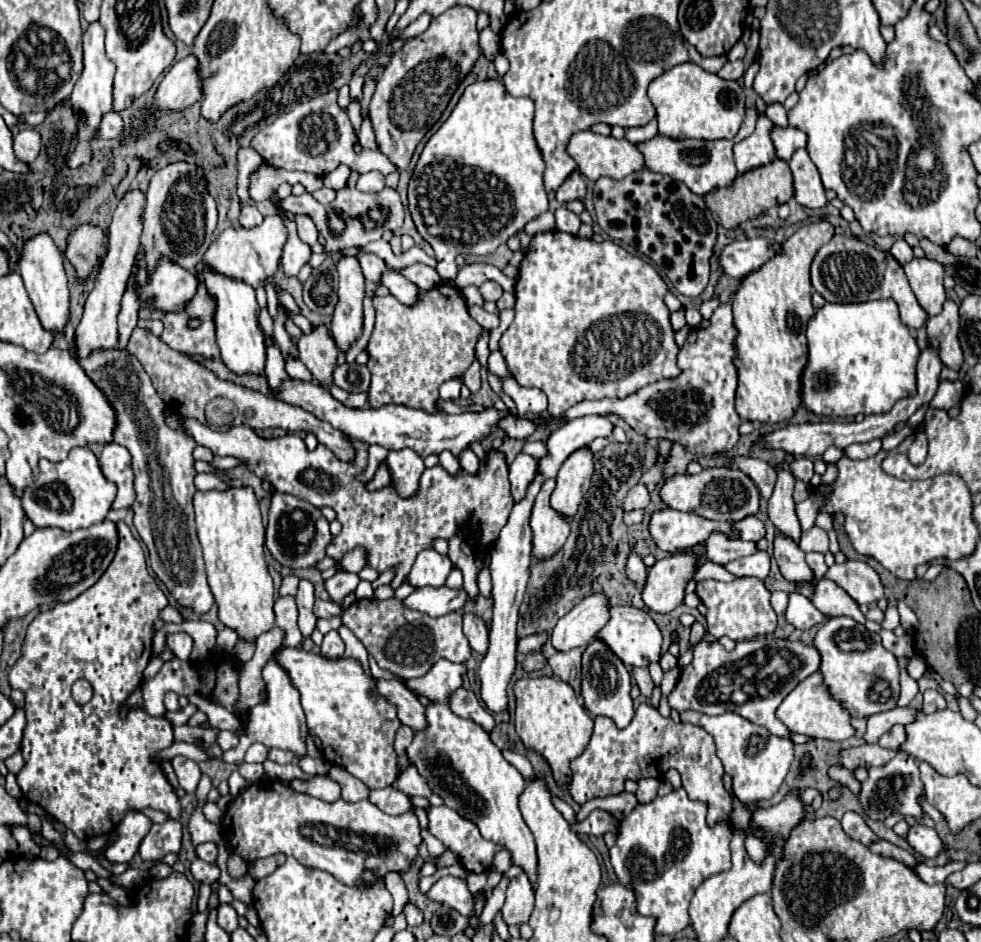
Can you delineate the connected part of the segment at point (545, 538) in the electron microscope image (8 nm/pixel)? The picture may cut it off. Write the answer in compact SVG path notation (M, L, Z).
M545 479L531 511L531 523L529 523L533 531L531 557L535 563L547 561L553 555L557 555L569 535L569 521L557 515L549 505L549 495L553 489L555 489L555 479Z

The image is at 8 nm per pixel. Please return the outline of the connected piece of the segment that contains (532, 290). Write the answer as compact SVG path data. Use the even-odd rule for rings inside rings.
M549 231L549 233L539 233L531 239L531 251L525 255L523 263L521 263L521 271L519 271L519 281L515 285L515 319L509 325L509 329L501 335L499 339L499 351L507 361L507 367L511 371L511 375L523 385L523 387L537 387L541 389L547 399L549 399L549 413L551 415L561 415L565 413L565 409L569 409L571 405L585 401L585 399L603 399L603 397L615 397L615 399L623 399L635 391L639 391L641 387L661 381L661 379L671 379L677 377L681 371L675 363L677 359L677 351L679 347L675 345L673 339L673 329L669 323L669 309L663 303L663 297L667 293L667 285L661 279L661 275L649 265L645 263L641 257L627 253L623 247L615 245L611 239L605 239L603 243L597 243L593 239L581 239L577 235L569 235L569 233L561 233L561 231Z

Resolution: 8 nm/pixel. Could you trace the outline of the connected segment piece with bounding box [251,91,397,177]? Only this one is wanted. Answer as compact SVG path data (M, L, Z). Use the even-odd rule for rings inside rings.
M327 91L327 95L319 95L307 103L299 103L293 111L275 119L251 139L251 147L261 153L267 165L287 171L305 171L317 177L325 177L339 165L347 165L351 171L357 173L369 173L377 169L383 175L389 175L397 171L397 167L379 151L375 153L369 149L369 155L355 153L355 143L355 129L347 117L347 111L337 105L337 91Z

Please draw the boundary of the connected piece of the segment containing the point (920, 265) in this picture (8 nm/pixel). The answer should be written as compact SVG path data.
M913 259L903 265L903 269L919 305L927 311L927 315L937 315L945 303L943 265L931 259Z

